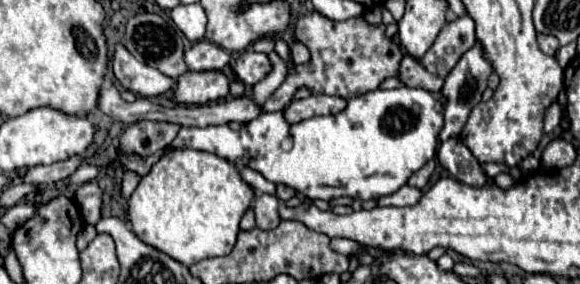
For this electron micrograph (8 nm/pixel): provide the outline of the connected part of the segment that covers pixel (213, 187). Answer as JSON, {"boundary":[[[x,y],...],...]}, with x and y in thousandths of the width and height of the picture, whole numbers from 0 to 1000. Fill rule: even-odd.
{"boundary":[[[302,525],[281,546],[222,694],[219,757],[229,820],[253,863],[329,940],[360,905],[395,898],[419,750],[429,736],[436,665],[416,630],[412,595],[367,539]]]}

